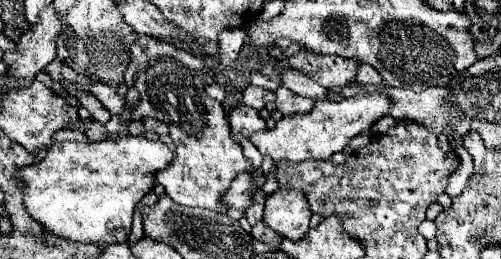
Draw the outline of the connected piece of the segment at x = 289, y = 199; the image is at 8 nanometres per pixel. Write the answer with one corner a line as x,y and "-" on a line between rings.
277,190
267,196
263,222
283,238
299,240
309,230
311,210
305,198
295,198
297,190

